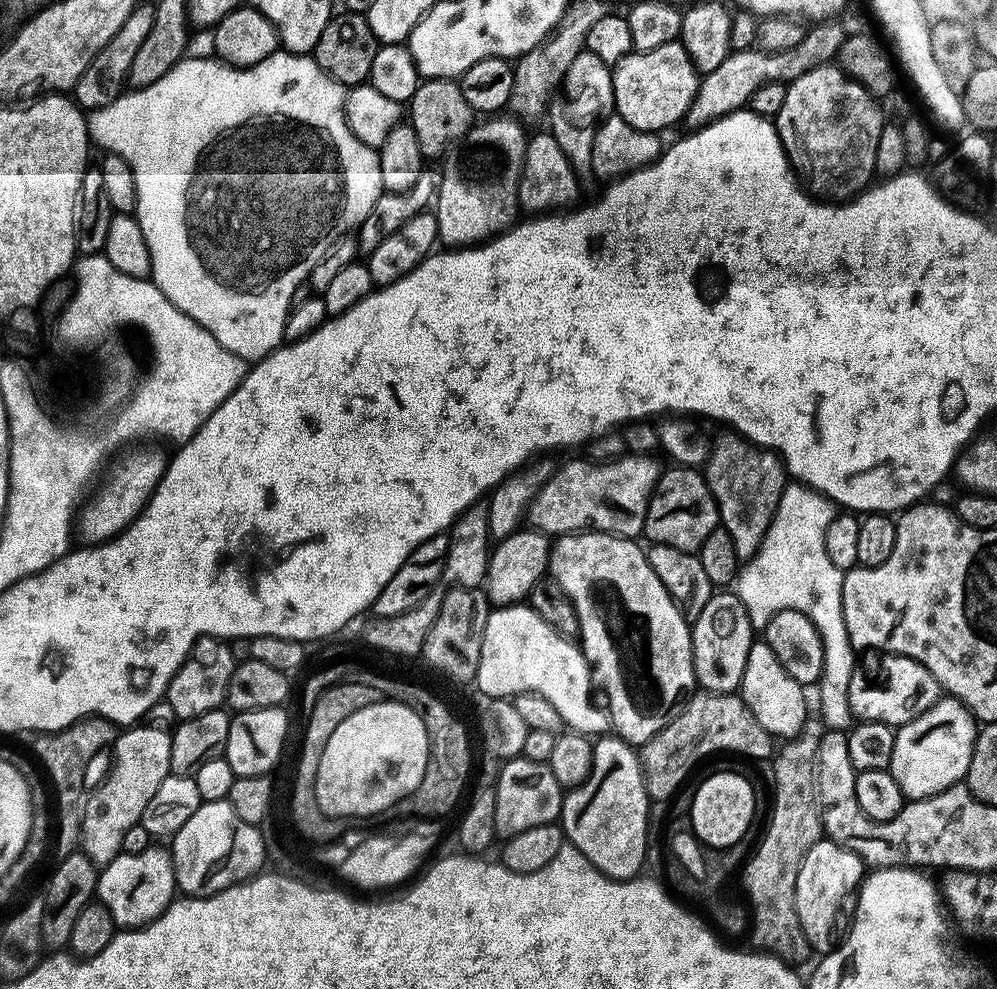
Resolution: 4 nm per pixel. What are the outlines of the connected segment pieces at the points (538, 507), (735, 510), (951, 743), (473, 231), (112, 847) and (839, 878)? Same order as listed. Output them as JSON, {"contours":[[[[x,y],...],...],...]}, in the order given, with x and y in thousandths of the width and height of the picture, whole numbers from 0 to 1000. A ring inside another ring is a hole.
{"contours":[[[[626,459],[623,465],[607,469],[589,469],[574,465],[555,476],[554,482],[534,505],[528,523],[537,537],[554,544],[587,536],[611,538],[613,542],[638,544],[645,539],[650,509],[658,488],[662,486],[664,470],[650,459]]],[[[741,439],[734,441],[722,441],[713,446],[712,456],[708,466],[704,470],[706,486],[710,488],[710,493],[714,496],[714,503],[718,506],[718,511],[722,517],[722,530],[736,544],[736,556],[740,560],[743,568],[749,568],[762,554],[766,547],[768,536],[780,516],[780,508],[784,504],[788,492],[788,474],[786,466],[782,464],[777,456],[767,455],[747,445]]],[[[944,706],[935,716],[928,716],[911,732],[898,737],[894,783],[905,803],[915,811],[956,797],[970,786],[977,758],[980,729],[971,715],[958,706]]],[[[502,119],[478,124],[456,151],[457,159],[444,163],[445,178],[443,174],[439,182],[435,217],[440,246],[450,252],[472,251],[511,234],[514,217],[520,214],[520,187],[526,172],[528,137],[517,120],[497,120]],[[465,162],[474,162],[473,170],[469,170]]],[[[129,735],[117,743],[114,753],[116,765],[112,768],[112,778],[101,791],[100,798],[93,805],[91,802],[87,806],[84,815],[79,856],[97,876],[109,874],[112,869],[121,865],[122,847],[126,847],[126,839],[143,830],[150,807],[154,807],[158,795],[162,795],[162,791],[173,780],[172,743],[160,736],[140,735]]],[[[829,847],[820,850],[808,863],[800,880],[798,919],[800,932],[804,932],[804,940],[815,964],[829,965],[847,953],[868,885],[869,875],[861,863],[841,855]]]]}

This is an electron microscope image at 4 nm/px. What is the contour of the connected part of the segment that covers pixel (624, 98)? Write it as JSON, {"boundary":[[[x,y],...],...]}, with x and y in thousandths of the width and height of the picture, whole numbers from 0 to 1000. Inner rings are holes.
{"boundary":[[[675,42],[668,47],[662,47],[660,51],[651,53],[639,53],[637,51],[624,58],[613,70],[615,103],[617,116],[622,117],[637,132],[662,135],[665,129],[678,125],[690,116],[690,108],[698,97],[700,77],[695,67],[690,62],[690,56],[686,46]]]}

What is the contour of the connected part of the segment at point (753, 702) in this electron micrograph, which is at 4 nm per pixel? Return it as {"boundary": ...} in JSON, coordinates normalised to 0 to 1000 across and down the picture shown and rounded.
{"boundary":[[[765,649],[755,650],[752,661],[748,665],[748,677],[740,697],[746,713],[760,726],[760,734],[771,740],[776,746],[783,744],[783,749],[790,750],[806,739],[806,733],[812,727],[810,721],[810,708],[806,705],[807,693],[801,692],[776,665],[776,657]]]}

